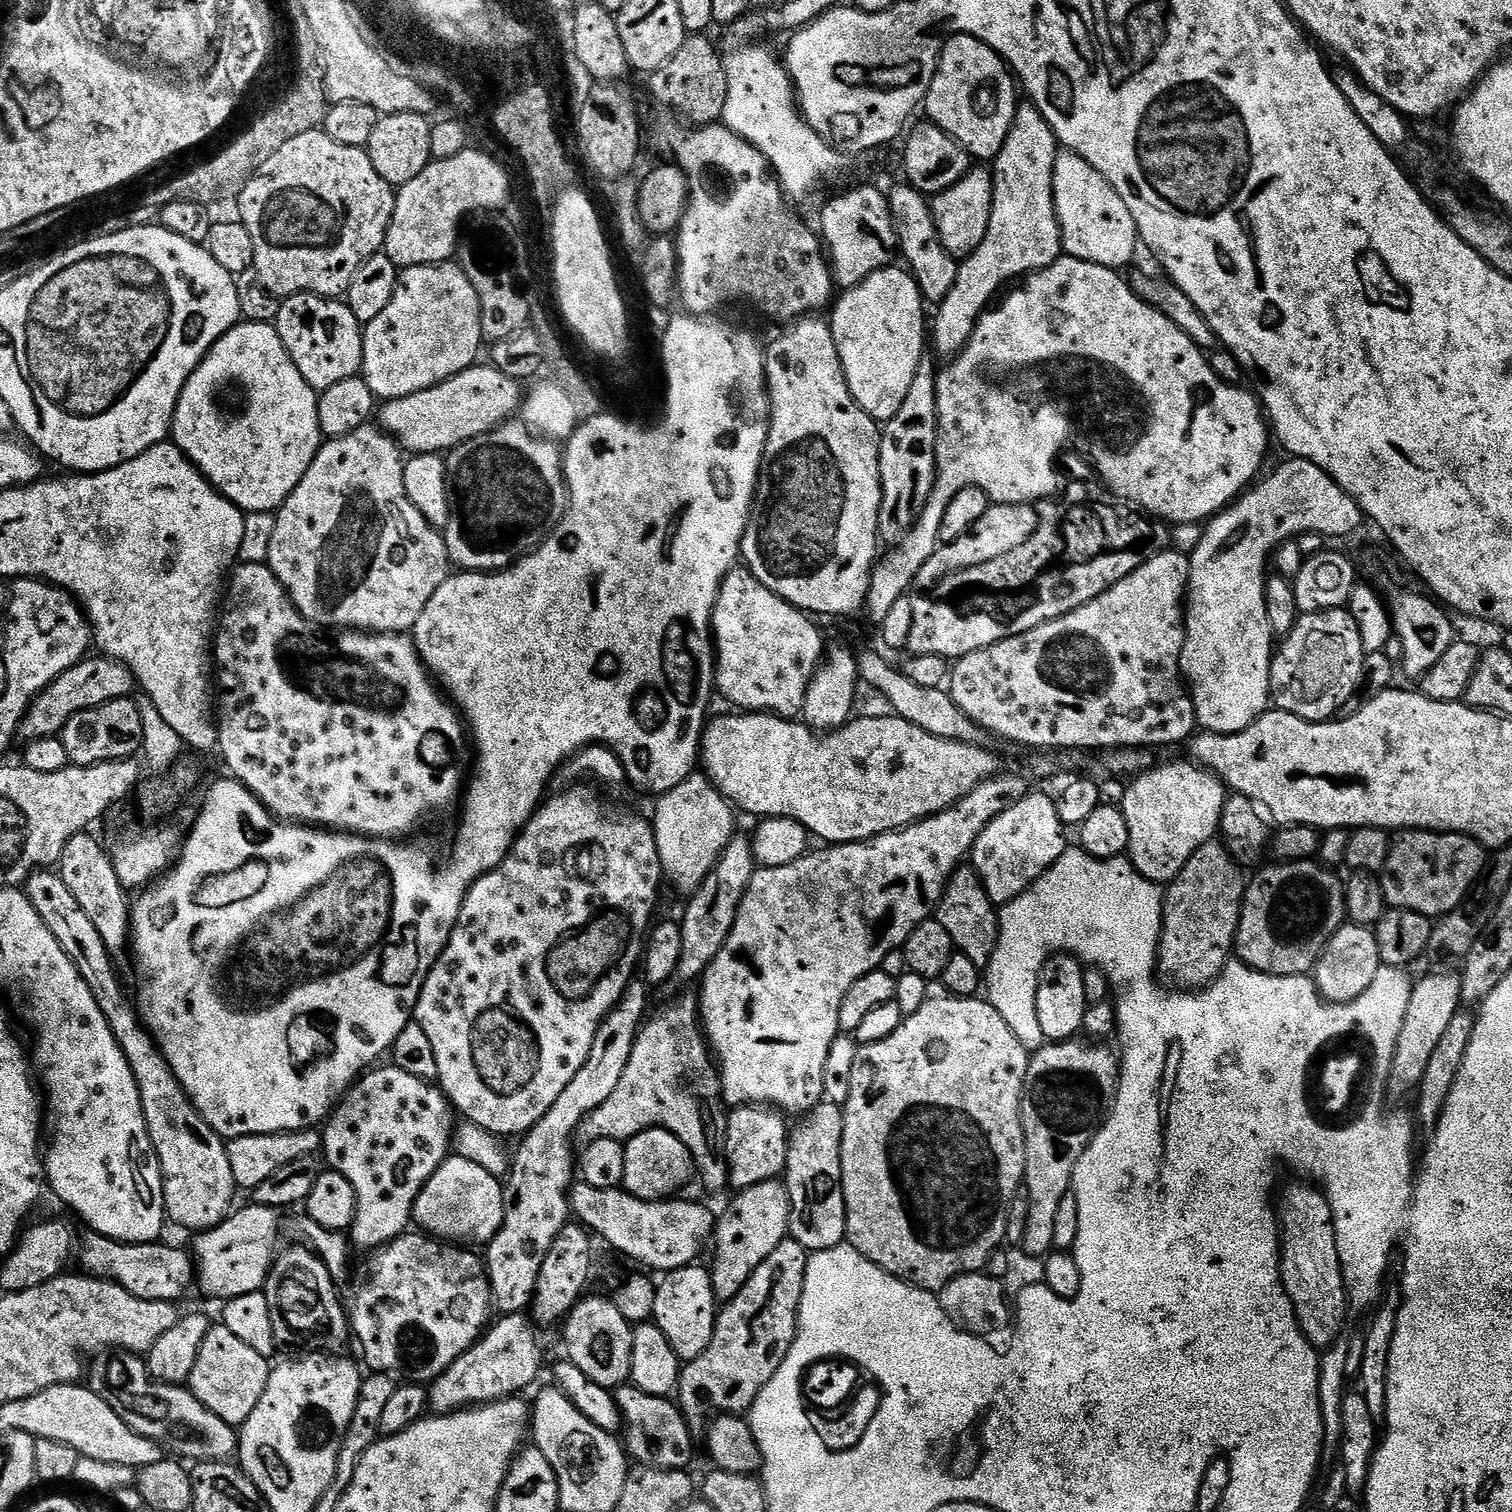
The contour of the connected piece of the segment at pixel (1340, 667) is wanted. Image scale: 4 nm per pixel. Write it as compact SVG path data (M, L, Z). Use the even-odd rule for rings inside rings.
M1347 607L1325 612L1305 612L1297 615L1296 625L1279 641L1270 666L1270 700L1281 712L1289 712L1303 720L1328 722L1344 705L1346 698L1356 692L1362 678L1362 666L1366 653L1362 646L1362 634L1358 622L1354 622Z

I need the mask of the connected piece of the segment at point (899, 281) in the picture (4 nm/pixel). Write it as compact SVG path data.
M893 266L870 274L870 278L866 278L858 286L841 291L830 308L834 346L838 346L838 358L842 362L850 394L858 402L858 406L862 406L864 413L877 422L889 420L894 418L894 414L898 414L906 393L914 383L914 374L918 374L918 362L926 351L926 328L924 332L926 301L920 285L916 283L916 277L911 271L901 268Z

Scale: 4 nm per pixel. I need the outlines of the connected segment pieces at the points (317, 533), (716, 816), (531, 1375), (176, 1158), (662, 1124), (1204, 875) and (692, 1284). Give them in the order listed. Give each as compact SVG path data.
M375 423L321 443L310 470L276 512L274 538L266 561L294 605L312 624L355 628L357 632L408 634L426 602L450 575L444 533L414 506L404 481L405 453L393 436Z
M700 770L693 771L691 776L685 778L678 786L674 786L674 790L663 793L657 800L660 801L656 804L654 827L663 879L667 883L669 880L678 891L691 894L702 886L702 882L718 862L722 850L726 850L726 846L732 841L733 835L737 831L736 820L732 817L733 805Z
M504 1314L499 1319L485 1331L474 1346L470 1346L470 1350L462 1353L443 1374L431 1381L428 1388L428 1406L433 1413L458 1412L461 1408L506 1400L510 1396L523 1393L523 1388L528 1388L535 1382L536 1375L540 1372L540 1340L536 1337L537 1329L524 1314Z
M37 870L28 877L26 891L34 910L38 910L38 918L42 918L50 934L58 938L58 946L66 950L70 962L78 966L78 974L82 974L86 986L90 986L98 1010L102 1010L106 1022L110 1022L110 1030L122 1054L126 1054L126 1062L130 1062L142 1098L142 1114L160 1163L160 1172L164 1175L167 1219L171 1223L173 1220L180 1228L189 1228L192 1234L218 1226L229 1215L232 1199L238 1195L234 1170L230 1170L227 1143L204 1121L191 1098L185 1094L174 1070L170 1070L160 1047L149 1036L133 997L131 1000L120 985L120 976L112 965L113 953L108 951L106 942L102 942L102 934L98 934L94 922L90 922L82 906L78 906L74 894L70 894L66 882L62 882L55 871Z
M695 995L680 996L677 1000L670 1001L665 1008L654 1012L636 1035L630 1062L626 1062L626 1070L622 1070L622 1079L618 1081L614 1094L610 1094L610 1098L606 1098L602 1106L598 1106L580 1123L579 1139L587 1142L610 1138L627 1142L648 1128L664 1128L688 1147L698 1180L700 1176L701 1182L710 1191L720 1192L729 1187L728 1159L724 1153L728 1112L724 1103L724 1091L720 1089L720 1070L702 1027L700 1005Z
M1213 842L1204 844L1196 853L1190 858L1190 862L1186 862L1186 866L1179 874L1176 875L1175 880L1167 885L1166 895L1164 897L1164 928L1160 932L1160 951L1158 953L1158 972L1161 977L1164 976L1169 980L1169 985L1175 986L1180 990L1199 990L1208 987L1212 981L1217 980L1220 972L1234 956L1234 949L1236 946L1236 931L1240 925L1240 905L1244 902L1244 890L1246 887L1246 876L1239 864L1233 860L1229 854L1228 849L1224 847L1223 843Z
M699 1263L687 1264L685 1268L667 1273L661 1279L664 1281L656 1284L652 1320L660 1327L662 1334L666 1334L666 1342L674 1346L674 1354L681 1362L698 1358L698 1354L710 1346L716 1325L718 1301L712 1285L712 1273L707 1267L700 1267Z

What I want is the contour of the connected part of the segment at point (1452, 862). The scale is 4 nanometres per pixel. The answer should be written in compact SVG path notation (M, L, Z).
M1400 830L1391 842L1384 869L1378 874L1389 909L1405 908L1429 918L1442 917L1466 899L1486 868L1484 845L1457 832Z

